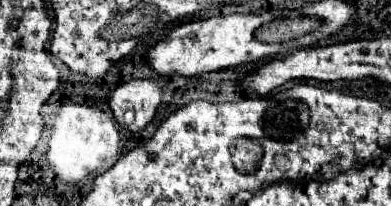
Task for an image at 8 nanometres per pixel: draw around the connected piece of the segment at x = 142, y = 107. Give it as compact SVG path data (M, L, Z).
M133 78L115 88L109 98L109 108L113 110L115 120L129 128L131 132L143 130L155 116L157 106L161 104L163 86L155 78Z

